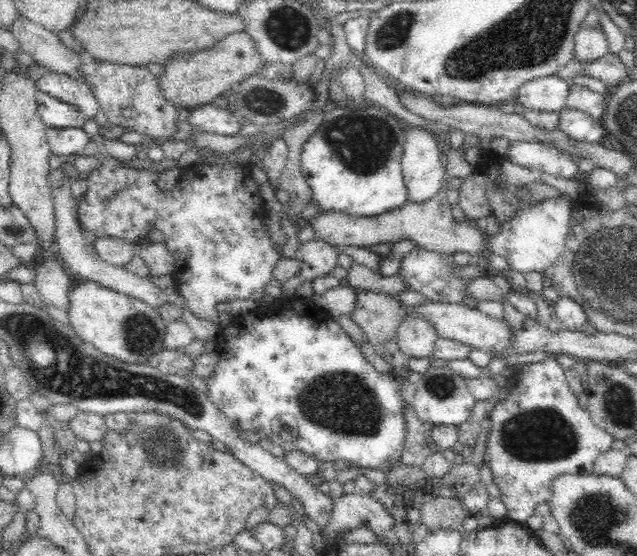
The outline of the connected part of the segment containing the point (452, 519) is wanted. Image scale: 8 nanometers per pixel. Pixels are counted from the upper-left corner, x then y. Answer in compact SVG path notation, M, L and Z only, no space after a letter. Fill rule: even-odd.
M438 496L424 502L421 507L421 523L428 531L441 528L461 531L468 515L458 498Z

